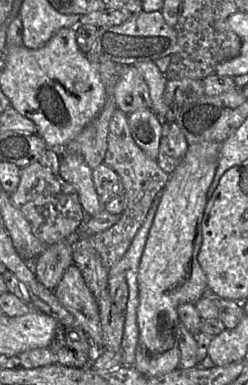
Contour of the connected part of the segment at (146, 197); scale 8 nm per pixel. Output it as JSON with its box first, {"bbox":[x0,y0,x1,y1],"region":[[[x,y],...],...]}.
{"bbox":[92,110,170,268],"region":[[[120,110],[113,114],[109,123],[108,146],[103,160],[103,164],[111,167],[120,177],[126,206],[116,224],[105,231],[92,234],[93,245],[108,268],[123,257],[141,227],[153,200],[161,194],[170,178],[170,174],[162,170],[156,160],[134,141],[127,116],[127,113]]]}

